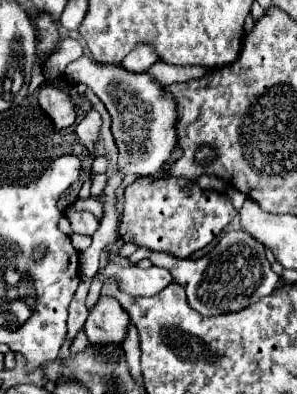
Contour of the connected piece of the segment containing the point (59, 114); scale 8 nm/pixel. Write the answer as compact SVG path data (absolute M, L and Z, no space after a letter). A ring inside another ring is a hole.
M43 86L39 90L39 106L51 116L57 130L75 122L75 106L71 102L71 96L59 88Z

